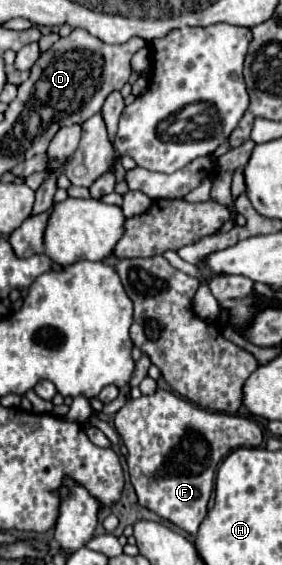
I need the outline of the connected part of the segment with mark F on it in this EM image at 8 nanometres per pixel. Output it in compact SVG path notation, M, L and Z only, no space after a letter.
M160 387L152 395L142 395L140 399L128 399L126 405L116 413L114 425L128 449L128 457L126 457L128 473L136 489L138 503L154 511L162 519L174 523L176 527L188 531L190 535L198 531L202 519L206 517L208 499L212 495L216 471L222 459L238 447L260 447L262 445L262 431L254 421L246 417L238 417L238 415L206 411Z

